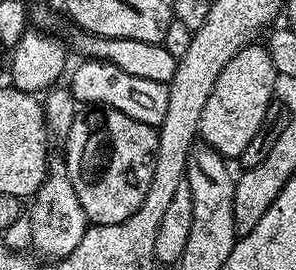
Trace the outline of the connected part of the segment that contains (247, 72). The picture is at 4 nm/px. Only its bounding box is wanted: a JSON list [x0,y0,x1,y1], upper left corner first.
[198,43,279,158]

